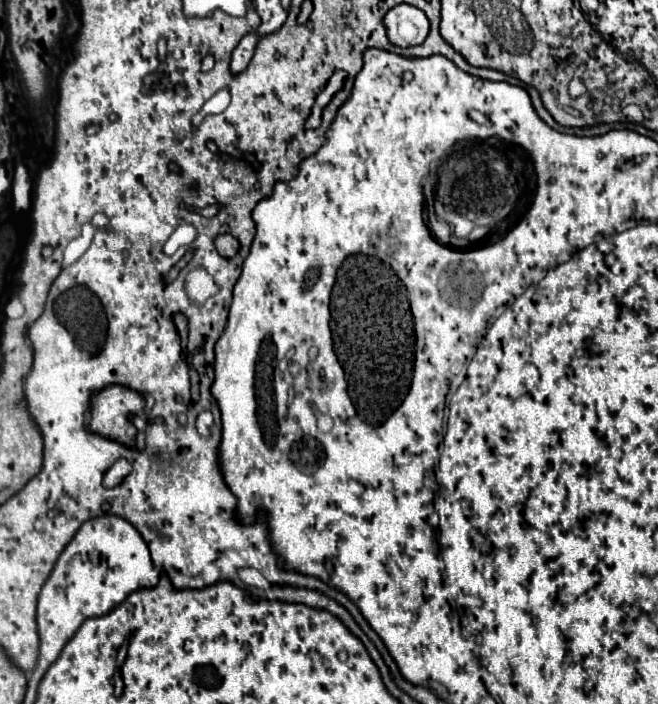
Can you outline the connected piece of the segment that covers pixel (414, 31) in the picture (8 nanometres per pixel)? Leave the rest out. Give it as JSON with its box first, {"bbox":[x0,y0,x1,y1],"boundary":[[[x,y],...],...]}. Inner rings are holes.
{"bbox":[384,4,430,48],"boundary":[[[410,4],[394,6],[384,18],[388,38],[400,48],[422,44],[430,32],[430,22],[426,14]]]}

